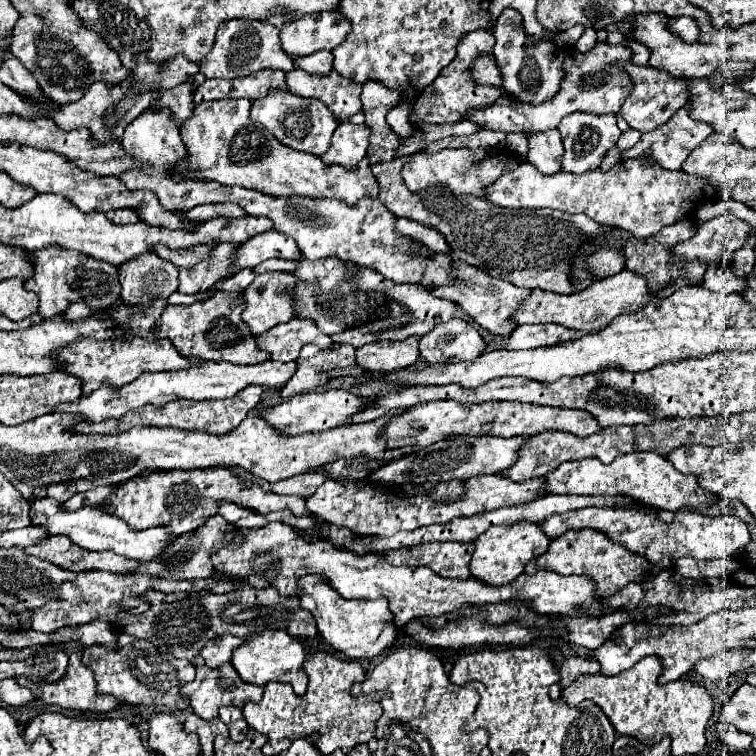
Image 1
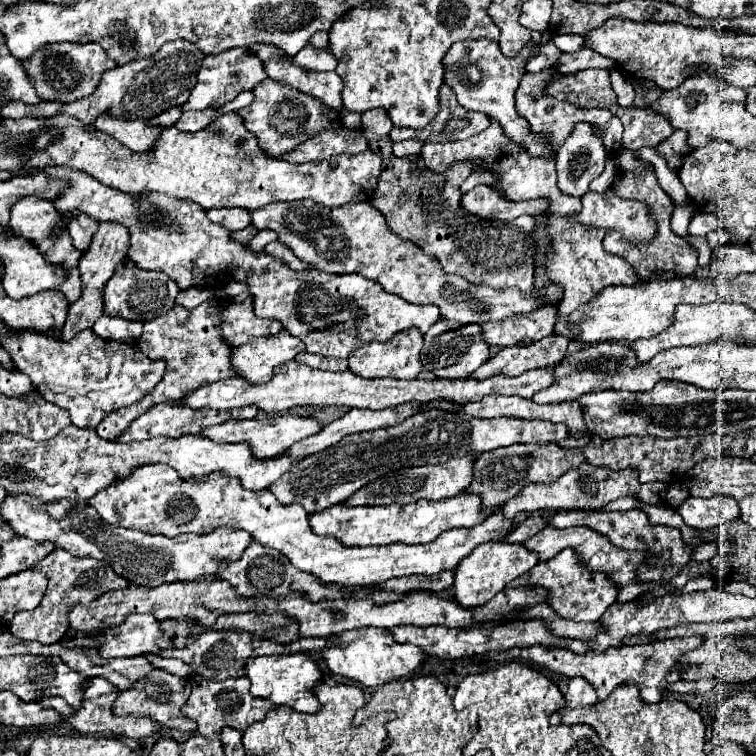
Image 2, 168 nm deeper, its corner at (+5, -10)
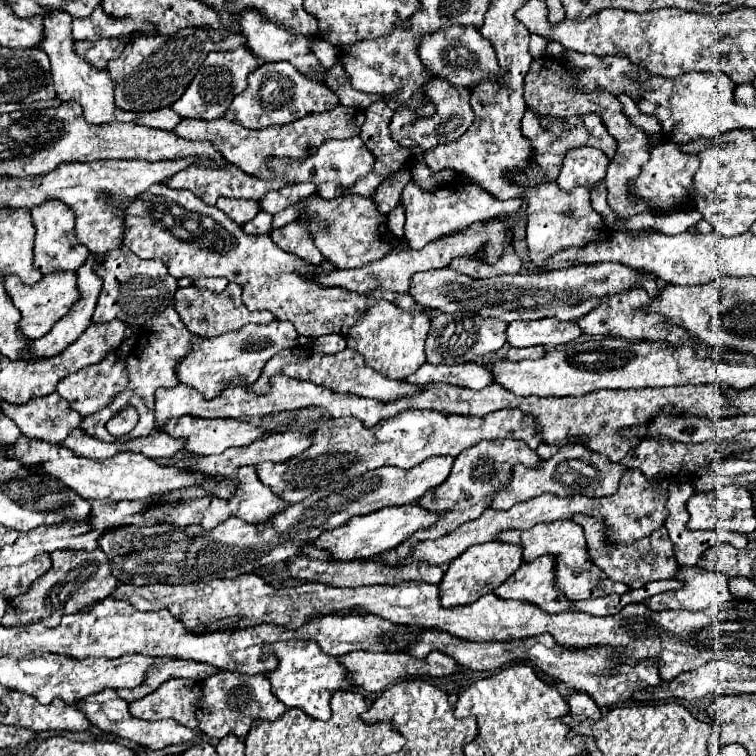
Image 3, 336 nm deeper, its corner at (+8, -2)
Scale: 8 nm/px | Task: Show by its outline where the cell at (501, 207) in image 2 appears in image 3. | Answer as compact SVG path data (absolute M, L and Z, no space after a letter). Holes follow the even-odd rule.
M468 182L468 184L460 184L460 186L438 186L432 190L420 190L416 184L408 184L402 190L402 204L406 208L406 224L404 224L404 238L408 240L410 248L420 250L424 248L428 242L452 234L460 228L468 228L474 222L482 222L482 220L492 220L492 218L500 218L500 216L508 216L512 212L516 212L522 206L520 198L512 198L512 200L498 200L492 194L488 194L486 190L482 190L482 186Z

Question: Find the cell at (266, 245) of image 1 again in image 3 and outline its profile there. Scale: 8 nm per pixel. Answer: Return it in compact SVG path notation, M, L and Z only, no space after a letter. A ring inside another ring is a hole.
M292 222L286 224L284 228L278 228L270 234L270 238L286 252L302 258L308 264L320 264L324 260L324 256L318 252L318 248L314 246L314 242L310 240L310 236L306 234L304 226L300 222Z

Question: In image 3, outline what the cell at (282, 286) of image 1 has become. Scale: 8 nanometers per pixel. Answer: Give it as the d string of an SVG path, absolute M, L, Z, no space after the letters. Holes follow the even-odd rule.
M228 284L226 290L220 294L210 292L210 290L200 290L196 286L178 288L174 294L174 302L176 302L176 310L182 316L188 330L192 330L194 334L204 336L204 338L240 330L242 326L246 326L250 322L252 324L270 324L274 320L274 316L270 312L250 312L242 302L242 288L238 284Z

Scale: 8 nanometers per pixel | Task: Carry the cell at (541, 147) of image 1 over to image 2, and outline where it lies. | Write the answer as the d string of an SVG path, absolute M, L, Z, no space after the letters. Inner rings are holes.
M459 40L445 54L443 82L453 88L461 106L473 112L483 112L489 118L499 120L505 134L513 138L513 142L521 142L525 150L529 150L529 154L555 158L555 154L549 152L547 138L541 134L533 134L525 118L521 118L515 110L515 90L521 82L521 66L525 66L535 54L537 50L533 50L531 44L525 46L525 62L521 62L521 58L505 58L497 42L493 40Z

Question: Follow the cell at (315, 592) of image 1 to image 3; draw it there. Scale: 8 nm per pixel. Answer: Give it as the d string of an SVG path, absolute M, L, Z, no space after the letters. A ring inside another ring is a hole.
M354 650L342 658L338 658L338 662L348 670L352 682L360 688L364 688L366 692L372 692L372 694L378 694L378 692L384 692L390 684L394 684L396 680L402 680L402 678L420 678L420 676L448 676L448 674L454 674L458 664L446 656L444 652L432 652L430 656L426 656L424 660L418 660L414 658L412 654L408 652L370 652L370 650Z

